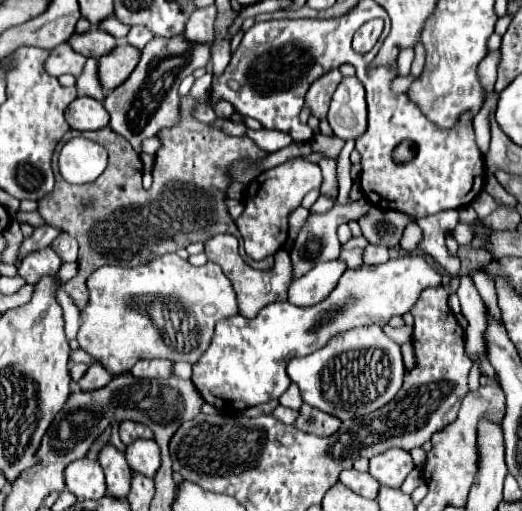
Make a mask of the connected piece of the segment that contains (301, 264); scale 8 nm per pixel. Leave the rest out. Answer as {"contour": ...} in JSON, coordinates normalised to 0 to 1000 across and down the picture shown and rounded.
{"contour":[[[682,395],[682,399],[670,399],[670,403],[640,403],[625,419],[594,419],[590,431],[586,431],[586,438],[579,442],[571,466],[563,470],[556,493],[552,493],[556,509],[559,509],[559,548],[571,548],[575,540],[582,540],[609,513],[625,513],[625,509],[648,505],[651,501],[651,474],[648,474],[648,462],[644,462],[644,446],[655,434],[686,431],[701,415],[705,415],[705,399]]]}

